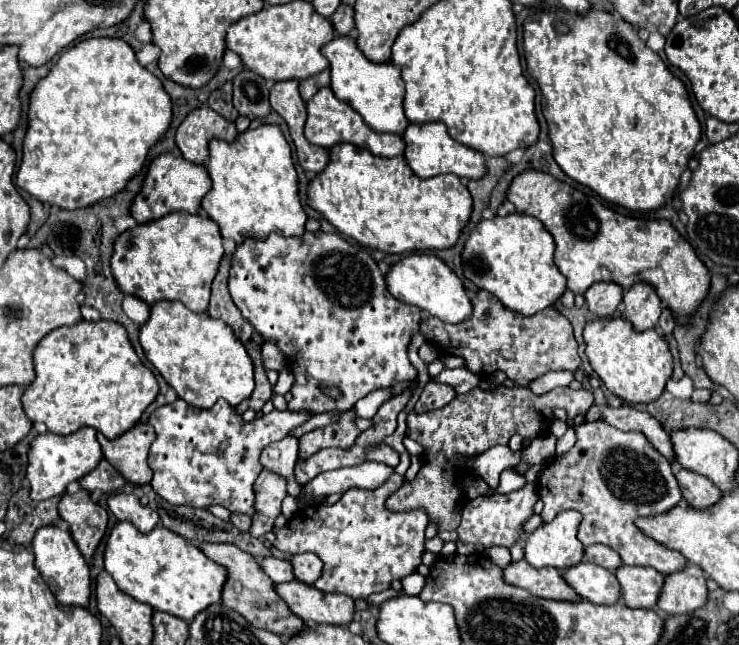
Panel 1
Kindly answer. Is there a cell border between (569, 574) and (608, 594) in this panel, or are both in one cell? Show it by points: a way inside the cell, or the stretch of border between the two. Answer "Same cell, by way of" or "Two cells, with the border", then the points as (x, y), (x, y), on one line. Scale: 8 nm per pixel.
Same cell, by way of (587, 584), (602, 591)

